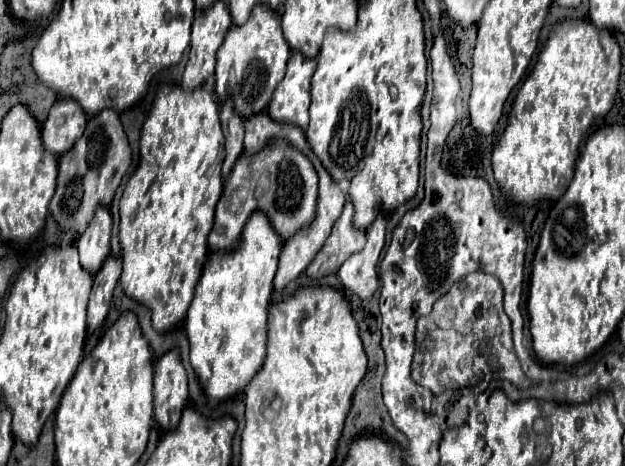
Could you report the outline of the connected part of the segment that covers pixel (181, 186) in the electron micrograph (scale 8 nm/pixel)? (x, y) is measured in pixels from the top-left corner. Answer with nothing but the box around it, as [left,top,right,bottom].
[120,78,224,332]

